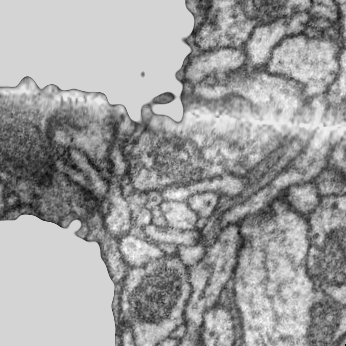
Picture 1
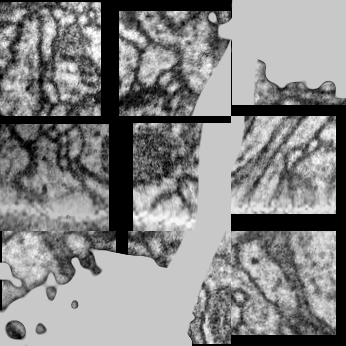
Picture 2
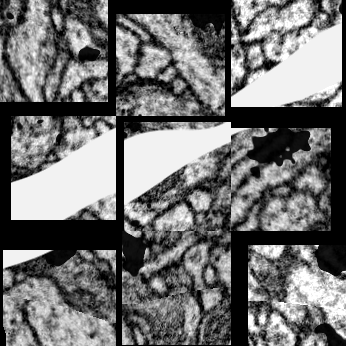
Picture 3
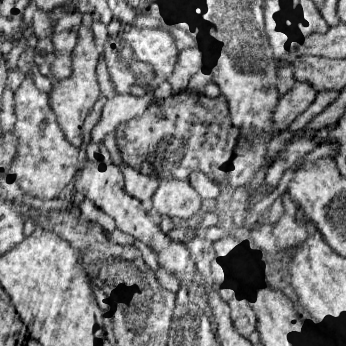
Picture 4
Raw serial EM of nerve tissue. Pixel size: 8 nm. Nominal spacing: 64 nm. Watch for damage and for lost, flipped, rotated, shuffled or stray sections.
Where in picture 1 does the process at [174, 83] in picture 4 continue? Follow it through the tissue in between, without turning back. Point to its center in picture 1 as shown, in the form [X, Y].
[219, 61]

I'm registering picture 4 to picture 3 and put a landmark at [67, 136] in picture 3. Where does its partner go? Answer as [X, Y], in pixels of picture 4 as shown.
[82, 169]

